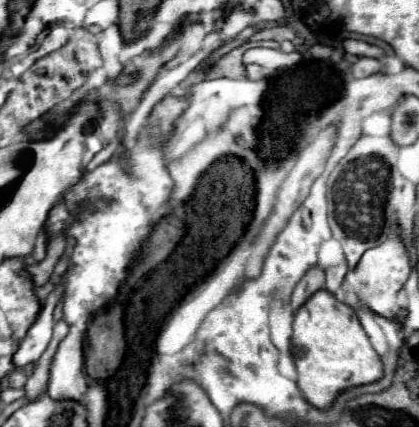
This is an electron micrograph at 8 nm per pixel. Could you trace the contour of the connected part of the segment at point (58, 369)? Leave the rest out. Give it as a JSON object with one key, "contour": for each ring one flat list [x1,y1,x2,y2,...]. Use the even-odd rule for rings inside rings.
{"contour":[[70,326,68,336,60,342,52,366,50,366,50,398,52,400,76,400,86,404,84,394,78,388,78,376,82,372,82,340,84,328],[54,382,54,388,52,388]]}

